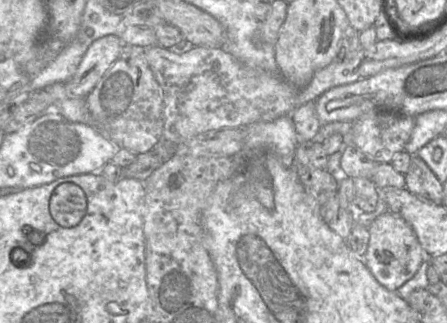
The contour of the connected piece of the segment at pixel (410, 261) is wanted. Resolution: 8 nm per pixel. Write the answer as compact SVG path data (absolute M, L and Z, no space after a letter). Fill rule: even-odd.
M387 211L368 227L370 240L362 257L376 280L389 291L396 292L418 271L426 254L412 227L400 215Z

